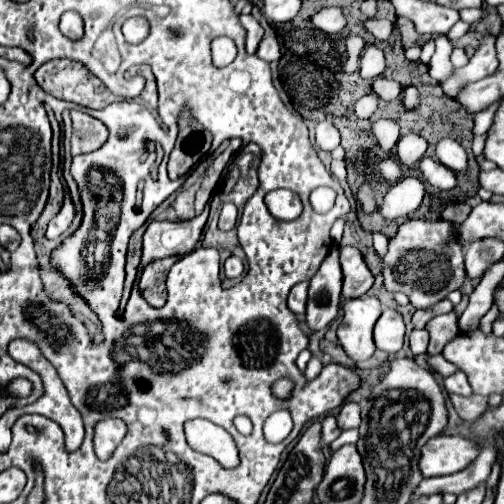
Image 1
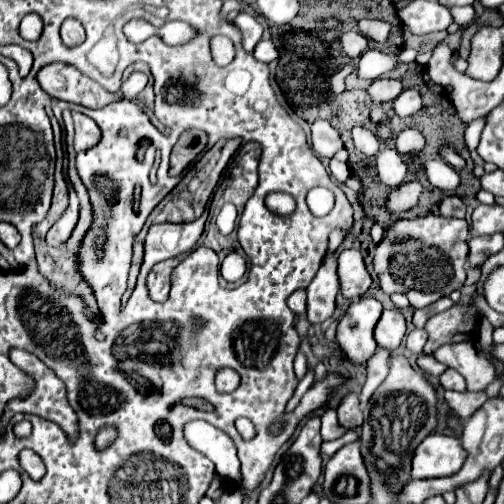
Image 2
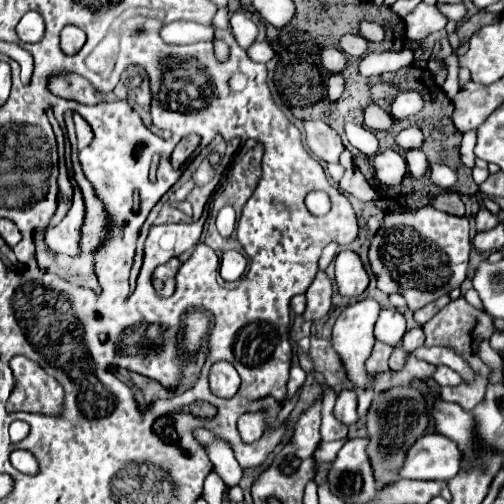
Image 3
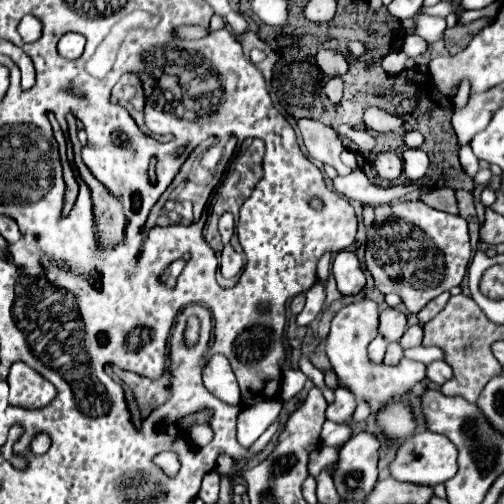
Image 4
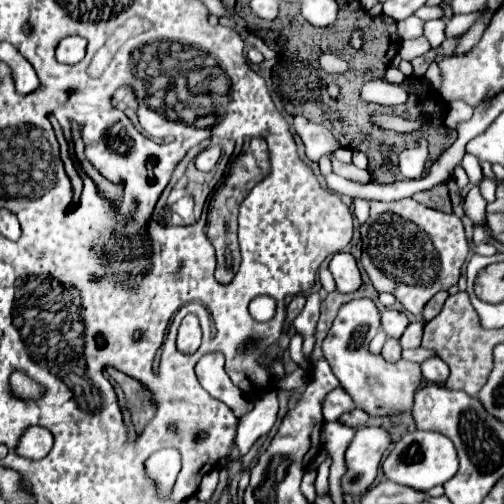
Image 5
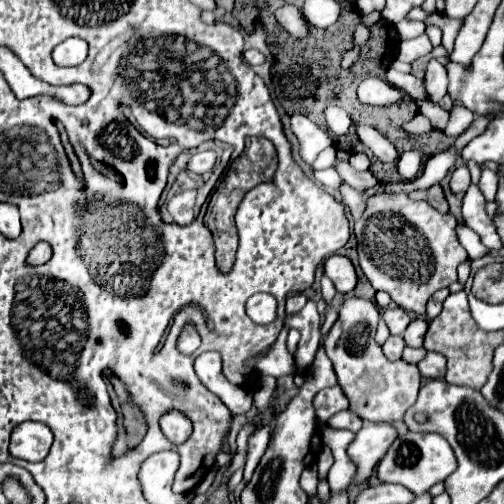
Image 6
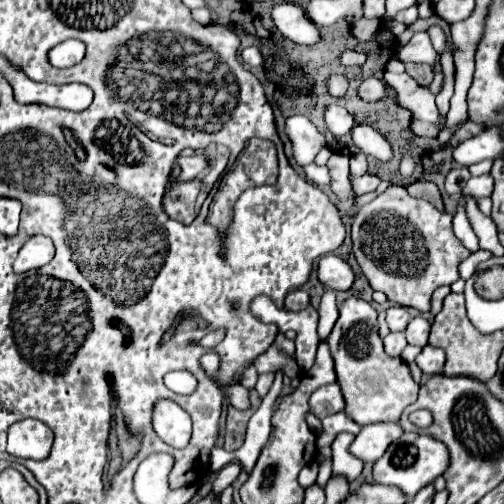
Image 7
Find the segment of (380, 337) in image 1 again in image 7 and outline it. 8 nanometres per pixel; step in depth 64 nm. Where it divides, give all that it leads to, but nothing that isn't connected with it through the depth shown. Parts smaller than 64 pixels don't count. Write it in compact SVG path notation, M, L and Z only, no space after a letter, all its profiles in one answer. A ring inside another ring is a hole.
M392 306L392 308L386 310L386 322L388 322L392 332L406 330L408 320L410 320L410 314L408 314L408 310L404 306Z

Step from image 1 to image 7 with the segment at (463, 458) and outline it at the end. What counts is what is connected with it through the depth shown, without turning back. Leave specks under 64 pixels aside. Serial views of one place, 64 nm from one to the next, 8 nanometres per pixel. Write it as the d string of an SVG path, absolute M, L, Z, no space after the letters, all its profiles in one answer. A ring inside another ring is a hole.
M404 432L398 442L394 442L382 458L378 458L372 466L372 478L378 484L386 486L396 486L404 492L406 498L412 498L424 484L434 482L444 468L448 466L448 450L444 444L434 440L432 436L420 436L420 434L408 434Z

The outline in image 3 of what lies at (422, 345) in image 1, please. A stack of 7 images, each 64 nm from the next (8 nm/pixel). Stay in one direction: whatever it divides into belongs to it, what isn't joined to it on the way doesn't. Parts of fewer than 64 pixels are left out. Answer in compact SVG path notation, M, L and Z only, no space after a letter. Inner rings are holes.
M420 326L408 330L408 332L404 334L404 338L402 338L402 348L404 348L406 352L412 352L414 348L418 348L418 346L422 346L422 344L424 344L424 332L422 332Z

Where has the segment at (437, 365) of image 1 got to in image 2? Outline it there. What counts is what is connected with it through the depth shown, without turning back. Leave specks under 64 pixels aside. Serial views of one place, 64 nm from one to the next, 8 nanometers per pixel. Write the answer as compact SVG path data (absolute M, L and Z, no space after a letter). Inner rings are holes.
M426 354L418 356L418 360L416 360L416 368L420 368L420 370L422 370L424 374L428 374L428 376L440 376L440 372L446 370L444 364L432 360L432 358L426 356Z

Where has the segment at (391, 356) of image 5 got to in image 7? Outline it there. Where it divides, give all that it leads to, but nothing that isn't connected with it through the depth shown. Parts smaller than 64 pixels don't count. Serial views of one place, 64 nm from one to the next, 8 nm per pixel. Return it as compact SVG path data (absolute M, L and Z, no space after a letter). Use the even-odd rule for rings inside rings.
M390 332L386 338L384 338L384 350L390 354L390 356L400 356L402 348L406 346L406 338L404 338L404 332Z

